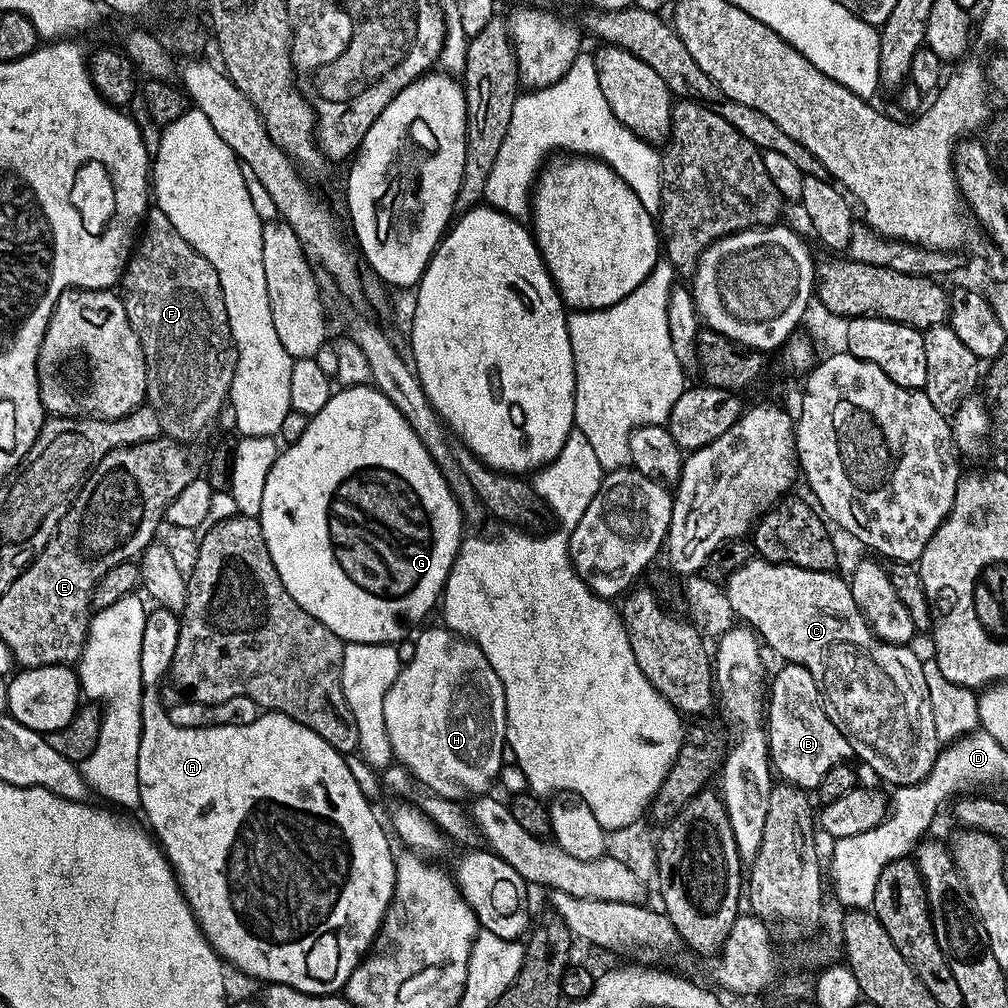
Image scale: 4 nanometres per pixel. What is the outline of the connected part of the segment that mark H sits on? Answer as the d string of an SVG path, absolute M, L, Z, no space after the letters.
M447 626L439 627L425 627L425 632L415 637L414 658L401 667L385 695L386 731L392 755L411 775L413 772L426 787L432 788L428 790L441 797L455 797L456 788L465 788L471 794L484 794L499 774L504 756L506 760L504 687L498 674L494 674L494 666L490 666L486 654L482 654L474 641Z

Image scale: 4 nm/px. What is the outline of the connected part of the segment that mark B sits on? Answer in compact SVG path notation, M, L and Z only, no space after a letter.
M791 662L785 663L784 668L780 668L776 672L776 677L771 677L770 684L776 687L776 692L769 691L766 696L766 708L771 712L792 712L796 708L796 712L792 712L788 716L788 720L784 720L781 724L771 725L770 743L768 745L768 754L771 756L771 767L774 769L775 775L781 781L788 781L789 784L796 784L805 790L819 789L823 776L835 764L843 764L849 759L850 745L848 737L838 730L838 726L828 716L828 709L824 703L824 696L820 692L820 688L814 682L814 678L810 674L810 670L806 670L800 664Z

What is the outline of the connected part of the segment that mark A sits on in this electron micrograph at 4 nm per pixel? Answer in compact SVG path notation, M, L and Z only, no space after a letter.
M161 606L153 609L148 612L146 626L143 627L142 654L139 656L143 692L140 703L142 734L138 746L138 790L140 808L148 819L147 827L154 833L159 847L171 864L186 902L204 931L204 937L212 943L212 949L219 954L221 960L231 967L233 964L238 971L245 972L256 980L264 980L263 982L268 984L294 986L294 990L319 996L339 993L348 983L350 974L354 974L354 970L371 949L372 941L380 933L380 924L392 901L396 886L396 856L388 845L389 833L386 828L384 833L375 810L368 805L351 766L344 761L347 760L345 753L334 750L334 746L330 746L326 738L318 738L314 730L302 726L302 722L294 722L294 718L286 714L265 711L257 715L254 722L242 726L222 726L218 730L193 730L186 726L174 726L174 722L170 722L168 717L168 708L160 705L159 685L170 672L177 649L180 633L179 615Z

